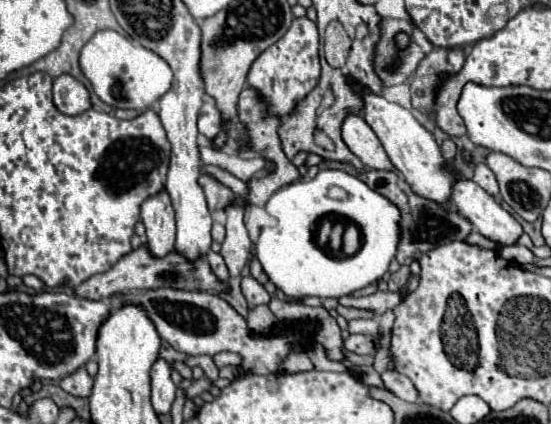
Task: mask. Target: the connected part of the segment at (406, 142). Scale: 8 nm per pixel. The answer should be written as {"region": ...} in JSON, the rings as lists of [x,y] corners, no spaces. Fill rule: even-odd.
{"region":[[[361,88],[361,100],[363,100],[363,118],[371,126],[371,130],[381,140],[387,156],[391,158],[393,166],[403,174],[403,178],[411,184],[415,194],[431,198],[435,202],[445,202],[451,196],[451,186],[455,182],[451,170],[445,166],[441,150],[437,142],[433,140],[433,134],[417,122],[417,118],[405,110],[403,106],[395,102],[387,102],[383,96],[373,94],[367,88]]]}

